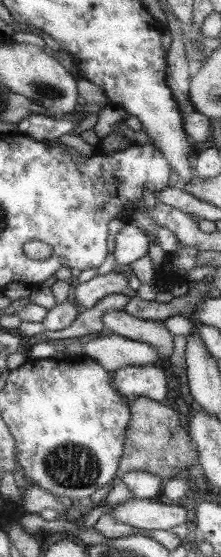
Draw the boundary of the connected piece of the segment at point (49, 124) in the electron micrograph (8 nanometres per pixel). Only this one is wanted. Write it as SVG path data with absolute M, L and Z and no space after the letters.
M73 113L61 114L60 118L54 119L49 116L30 116L22 122L16 124L17 133L20 135L29 135L30 139L38 143L45 141L58 141L60 135L68 133L79 121L81 116Z

